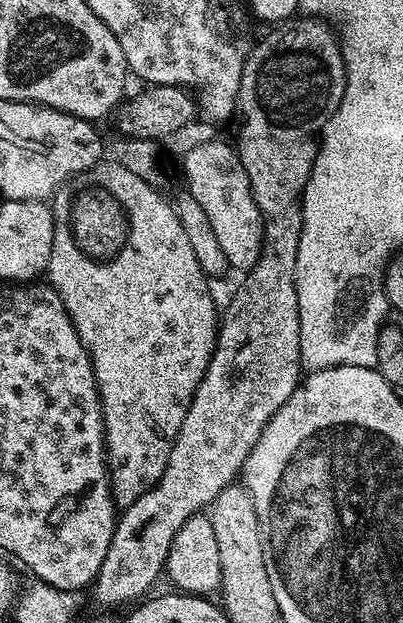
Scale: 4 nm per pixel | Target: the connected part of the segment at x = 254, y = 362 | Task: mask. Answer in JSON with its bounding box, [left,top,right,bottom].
[93,16,347,607]

